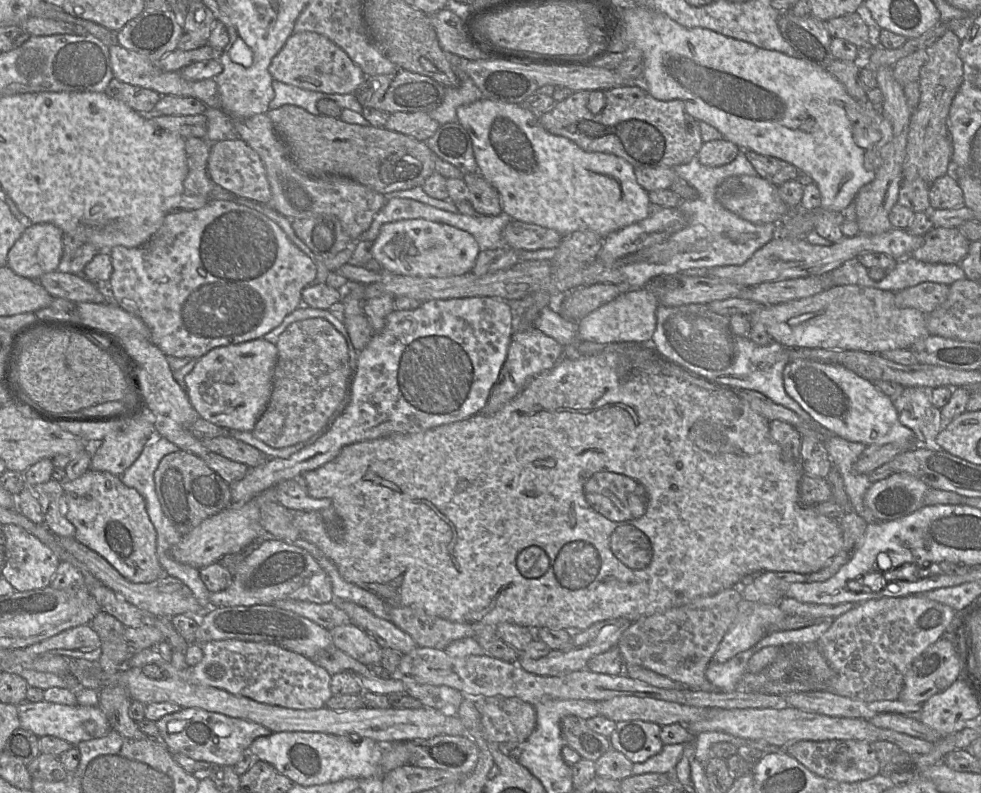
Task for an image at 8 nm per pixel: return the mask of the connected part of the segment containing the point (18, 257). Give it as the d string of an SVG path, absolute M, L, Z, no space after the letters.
M31 224L9 250L8 267L34 281L61 269L64 250L62 237L62 230L54 224Z

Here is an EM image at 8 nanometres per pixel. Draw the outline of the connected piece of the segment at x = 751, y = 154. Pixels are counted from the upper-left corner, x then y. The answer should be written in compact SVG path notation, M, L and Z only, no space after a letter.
M747 150L745 153L758 175L776 186L797 178L798 169L784 160L758 154L751 150Z

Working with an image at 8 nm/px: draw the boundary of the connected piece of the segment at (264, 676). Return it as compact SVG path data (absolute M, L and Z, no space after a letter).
M228 639L201 644L202 660L195 666L178 670L171 663L157 665L165 669L171 679L194 685L210 686L243 696L256 702L295 710L316 710L325 707L333 696L331 675L307 657L265 642Z

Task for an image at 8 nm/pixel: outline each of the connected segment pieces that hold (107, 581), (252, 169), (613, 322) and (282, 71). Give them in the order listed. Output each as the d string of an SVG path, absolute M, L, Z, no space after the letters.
M57 536L57 538L60 544L75 558L85 564L97 579L116 592L119 596L123 597L127 602L141 610L154 616L172 618L175 615L184 614L192 619L201 619L209 611L208 609L201 607L189 587L177 578L166 576L149 583L130 582L121 576L101 555L83 545L75 538L59 536Z
M240 138L221 140L211 145L208 174L215 184L236 195L264 204L271 200L271 189L264 164L259 154Z
M641 288L622 293L578 321L578 342L597 342L603 345L615 342L650 345L656 329L657 306L656 296L647 289Z
M294 32L287 39L282 49L272 59L269 72L273 79L305 90L327 94L353 94L362 84L366 76L364 71L355 64L348 54L329 38L316 32Z

